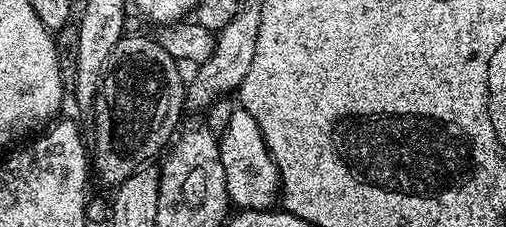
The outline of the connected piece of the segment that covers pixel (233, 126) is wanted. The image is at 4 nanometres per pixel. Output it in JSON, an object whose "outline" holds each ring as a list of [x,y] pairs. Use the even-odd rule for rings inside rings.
{"outline":[[[240,108],[234,110],[234,114],[229,118],[225,136],[222,136],[219,142],[229,201],[241,210],[272,211],[276,207],[273,205],[279,202],[281,184],[277,164],[265,143],[259,124],[255,124],[255,116]]]}

